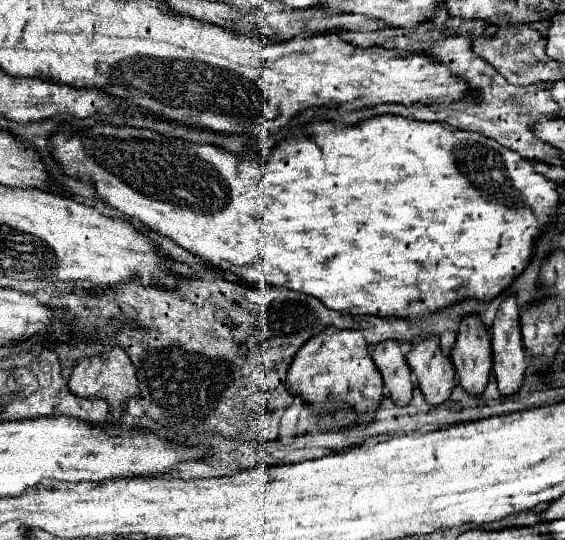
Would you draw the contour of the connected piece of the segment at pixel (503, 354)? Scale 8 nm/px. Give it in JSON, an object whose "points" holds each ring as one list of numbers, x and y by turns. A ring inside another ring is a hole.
{"points":[[507,296,497,310,495,324,491,328,493,344,493,372,499,384,501,396,517,394,523,386,527,362,525,346,519,330,519,306,515,296]]}

